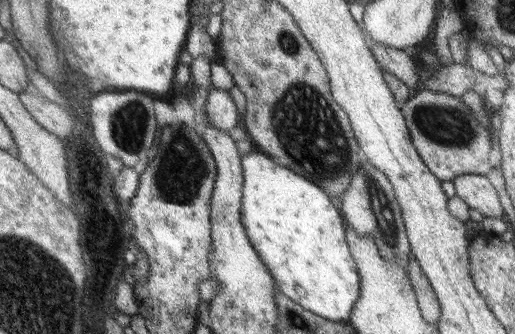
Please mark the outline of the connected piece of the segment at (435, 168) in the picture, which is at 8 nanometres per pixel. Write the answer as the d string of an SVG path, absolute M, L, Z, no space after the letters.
M428 89L420 90L403 104L402 113L407 119L407 129L411 133L412 142L415 142L416 150L428 170L442 182L451 181L464 173L486 175L493 169L488 159L492 148L488 137L490 132L477 122L461 97Z

